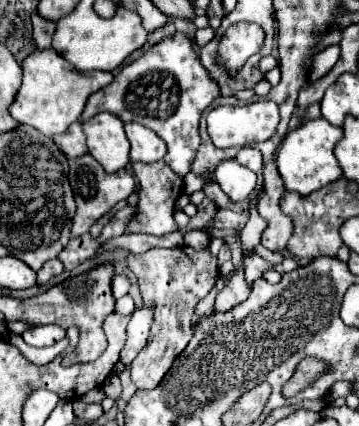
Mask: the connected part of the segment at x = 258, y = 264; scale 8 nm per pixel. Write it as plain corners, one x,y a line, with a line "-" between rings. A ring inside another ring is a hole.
254,254
250,260
246,260
246,278
250,278
250,282
254,282
254,280
260,278
268,268
274,268
274,266
266,264
258,254

